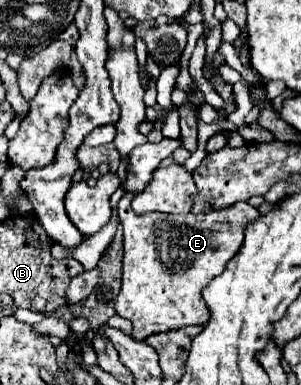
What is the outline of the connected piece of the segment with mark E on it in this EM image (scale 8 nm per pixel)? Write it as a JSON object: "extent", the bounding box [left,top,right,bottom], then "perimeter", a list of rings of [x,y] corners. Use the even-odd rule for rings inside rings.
{"extent":[113,194,259,340],"perimeter":[[[125,194],[119,200],[119,218],[125,232],[125,256],[123,256],[123,280],[121,292],[113,302],[115,314],[133,322],[133,338],[145,340],[157,332],[169,332],[175,328],[185,328],[193,324],[207,324],[209,310],[203,304],[201,290],[225,270],[225,264],[237,254],[243,242],[243,230],[247,222],[259,218],[259,212],[247,202],[239,202],[235,206],[215,210],[211,214],[147,214],[139,218],[131,210],[133,194]]]}

